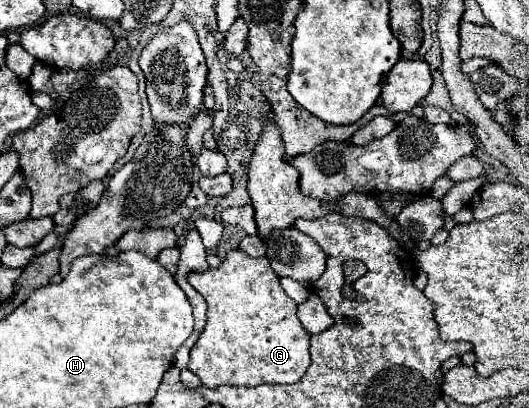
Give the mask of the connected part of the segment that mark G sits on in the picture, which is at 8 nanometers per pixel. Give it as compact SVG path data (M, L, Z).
M243 250L227 254L219 268L207 274L191 274L191 286L207 300L207 324L191 350L189 370L199 376L207 388L215 386L259 386L259 384L295 384L309 366L309 334L297 318L297 302L293 302L273 274L267 258L251 258Z

